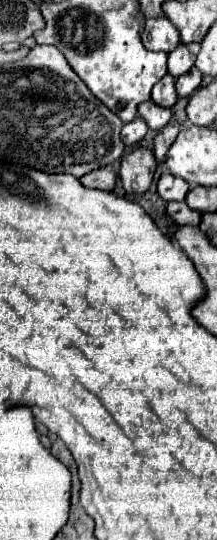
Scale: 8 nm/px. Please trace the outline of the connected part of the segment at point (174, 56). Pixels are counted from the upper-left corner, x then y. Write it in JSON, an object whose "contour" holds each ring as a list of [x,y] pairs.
{"contour":[[[179,44],[169,54],[169,74],[175,78],[181,74],[187,74],[193,68],[197,54],[199,54],[199,44]]]}

